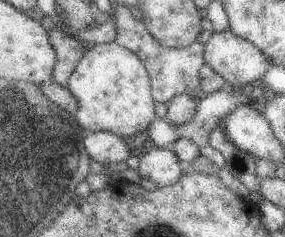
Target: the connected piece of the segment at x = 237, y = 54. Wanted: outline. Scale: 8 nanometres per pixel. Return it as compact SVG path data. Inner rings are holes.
M231 28L217 34L215 30L206 44L206 60L212 70L215 70L227 83L233 87L255 85L269 68L269 63L263 52L249 40L235 36Z

